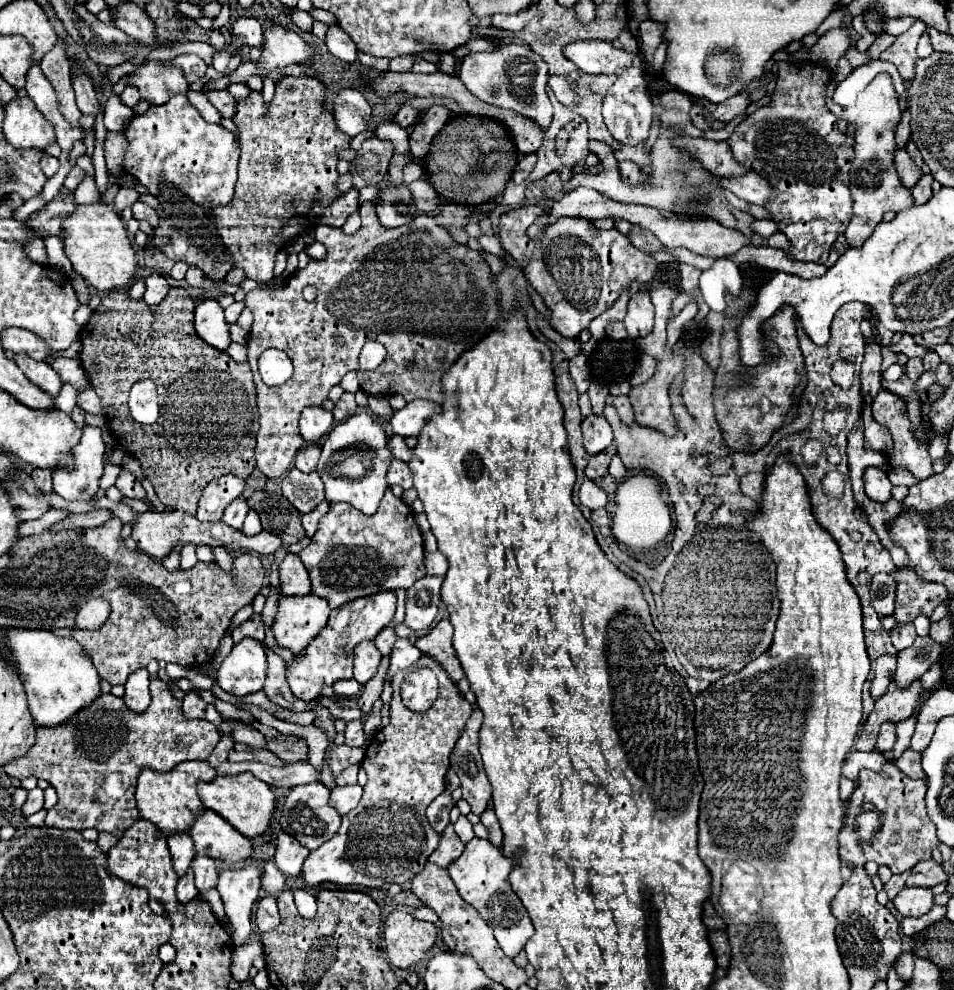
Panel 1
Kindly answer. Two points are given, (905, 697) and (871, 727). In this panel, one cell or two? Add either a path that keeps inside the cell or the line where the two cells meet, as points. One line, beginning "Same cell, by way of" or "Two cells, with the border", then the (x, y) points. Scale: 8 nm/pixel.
Same cell, by way of (888, 714)

